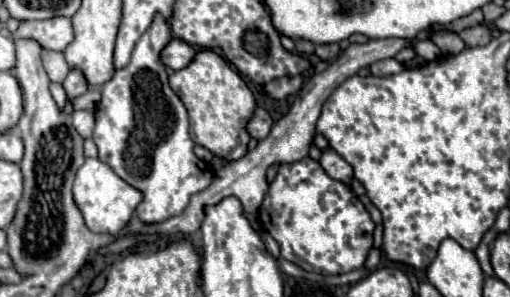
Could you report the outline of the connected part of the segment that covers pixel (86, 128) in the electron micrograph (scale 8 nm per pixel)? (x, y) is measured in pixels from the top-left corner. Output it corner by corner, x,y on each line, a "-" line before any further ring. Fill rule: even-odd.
94,111
74,112
74,114
70,114
70,118
72,118
72,126
82,138
92,136
92,126
95,126

